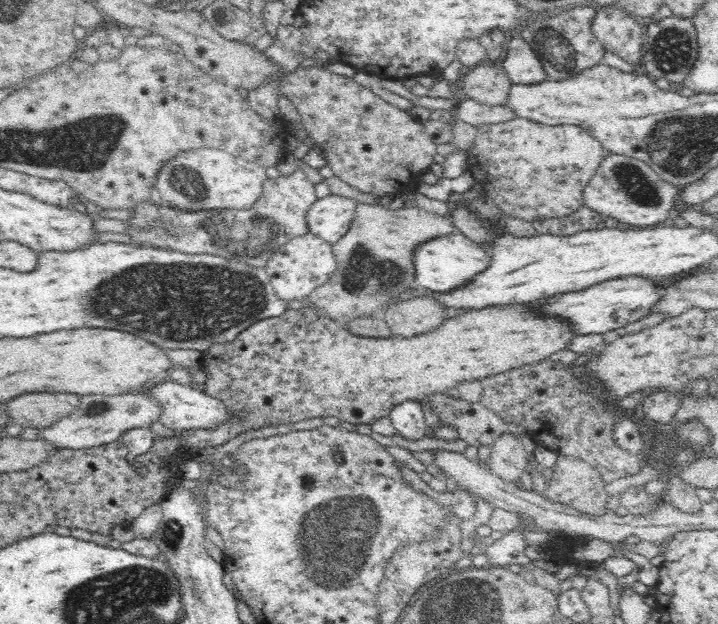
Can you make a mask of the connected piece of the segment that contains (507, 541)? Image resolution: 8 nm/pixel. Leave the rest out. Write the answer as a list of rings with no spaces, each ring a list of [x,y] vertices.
[[[510,529],[506,538],[500,538],[492,546],[488,547],[486,555],[489,562],[496,562],[496,560],[504,558],[506,564],[493,564],[493,567],[518,569],[520,566],[530,562],[530,559],[524,553],[527,546],[529,544],[523,533],[518,529]]]

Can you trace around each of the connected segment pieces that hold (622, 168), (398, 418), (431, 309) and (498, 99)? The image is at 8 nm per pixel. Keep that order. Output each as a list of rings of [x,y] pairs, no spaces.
[[[612,154],[604,157],[595,175],[585,186],[584,202],[603,215],[608,214],[622,224],[631,227],[654,227],[660,225],[666,218],[674,215],[678,194],[676,187],[665,181],[653,168],[632,157]]]
[[[405,400],[394,406],[388,416],[394,433],[408,441],[419,441],[427,436],[426,420],[420,403]]]
[[[431,294],[428,297],[412,297],[392,304],[380,316],[385,319],[394,336],[411,338],[438,329],[446,319],[446,306],[442,306],[438,298]]]
[[[478,64],[463,71],[459,82],[462,97],[490,106],[508,104],[512,82],[502,67]]]

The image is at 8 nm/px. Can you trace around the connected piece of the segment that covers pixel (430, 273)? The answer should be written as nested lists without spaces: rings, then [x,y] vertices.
[[[456,232],[446,238],[436,238],[415,250],[415,282],[417,286],[428,288],[435,294],[450,292],[454,289],[465,287],[464,284],[472,282],[478,272],[484,272],[488,268],[491,255],[489,250],[478,245],[461,232]]]

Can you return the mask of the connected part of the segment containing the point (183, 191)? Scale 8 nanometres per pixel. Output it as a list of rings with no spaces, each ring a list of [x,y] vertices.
[[[193,149],[180,152],[180,154],[176,153],[170,157],[170,162],[166,163],[157,174],[155,187],[161,194],[165,206],[178,209],[178,211],[195,213],[199,210],[250,210],[251,206],[261,197],[263,184],[266,180],[268,180],[266,167],[262,164],[252,162],[240,155],[233,155],[222,149]]]

